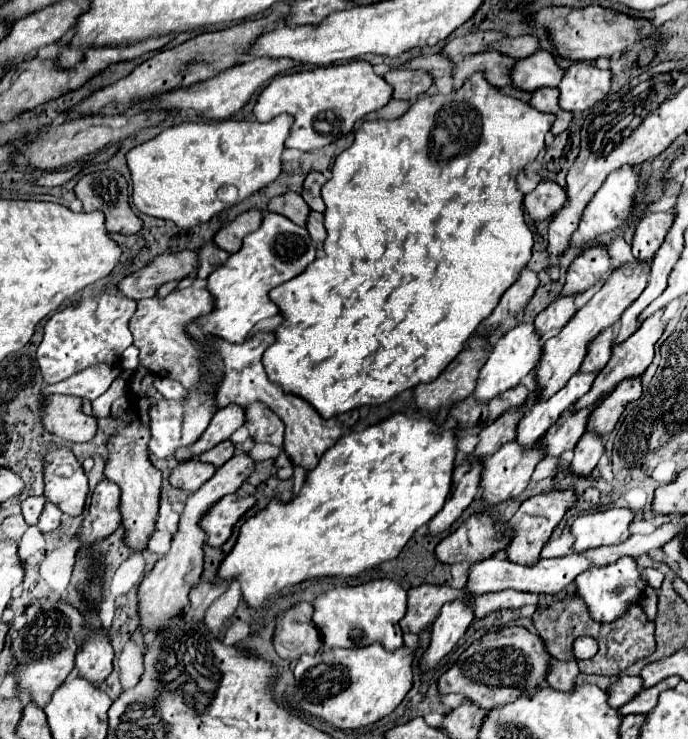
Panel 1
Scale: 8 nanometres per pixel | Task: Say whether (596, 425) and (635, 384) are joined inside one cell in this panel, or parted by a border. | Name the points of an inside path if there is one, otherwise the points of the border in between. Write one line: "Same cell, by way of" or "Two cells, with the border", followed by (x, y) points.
Same cell, by way of (601, 418), (635, 391)

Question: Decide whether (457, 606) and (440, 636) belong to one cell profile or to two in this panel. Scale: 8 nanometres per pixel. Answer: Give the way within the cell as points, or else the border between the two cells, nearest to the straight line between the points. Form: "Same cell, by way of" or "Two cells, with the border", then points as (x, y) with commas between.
Same cell, by way of (447, 620), (441, 636)

